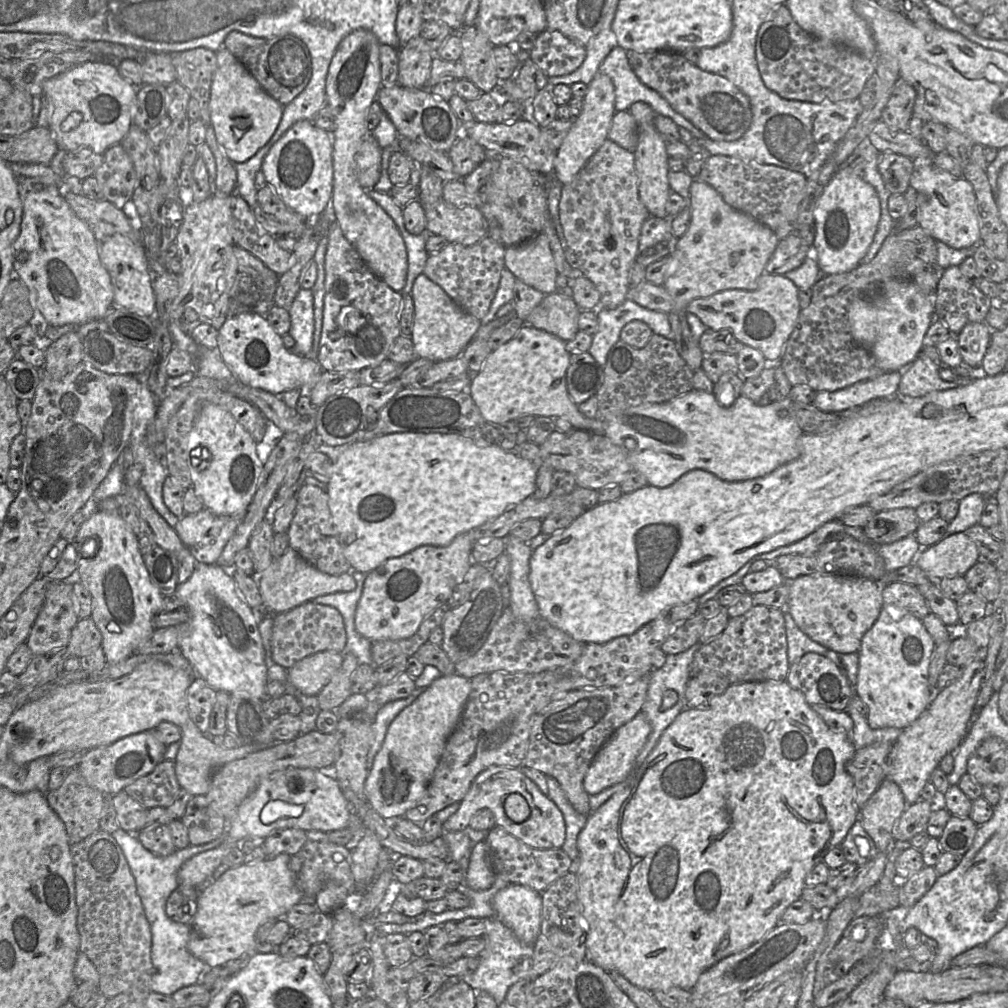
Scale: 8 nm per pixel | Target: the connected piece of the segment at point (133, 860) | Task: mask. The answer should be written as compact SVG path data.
M117 828L112 836L120 846L135 879L137 894L150 926L153 964L153 973L150 979L151 991L171 996L182 987L199 983L206 968L212 967L208 967L188 950L189 924L169 919L165 913L165 905L170 894L179 886L177 872L181 865L198 853L218 847L224 841L224 835L207 844L189 845L168 856L158 856L144 848L135 833Z

